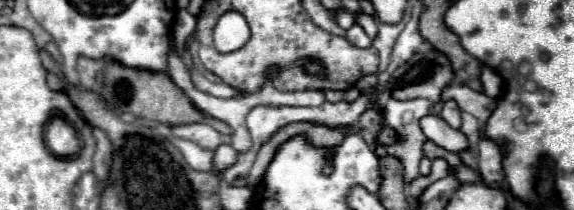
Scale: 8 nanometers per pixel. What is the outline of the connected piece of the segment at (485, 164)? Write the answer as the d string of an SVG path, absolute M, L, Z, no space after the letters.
M485 136L479 142L479 174L483 184L495 186L503 182L503 168L501 168L501 152L497 144Z

